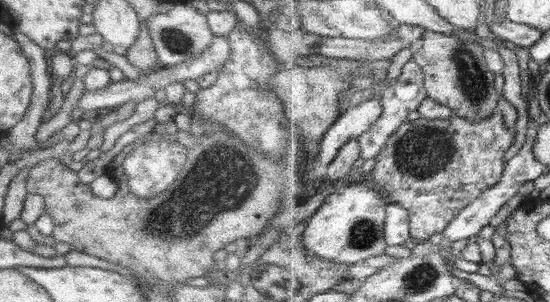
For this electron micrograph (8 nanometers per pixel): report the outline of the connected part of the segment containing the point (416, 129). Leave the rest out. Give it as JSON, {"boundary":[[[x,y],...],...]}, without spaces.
{"boundary":[[[497,111],[494,115],[470,121],[460,116],[445,120],[418,118],[403,123],[400,129],[390,137],[390,141],[376,157],[371,171],[374,187],[385,192],[392,204],[404,206],[411,213],[411,237],[426,241],[434,233],[443,233],[452,220],[471,203],[493,188],[503,176],[504,153],[514,144],[516,132],[506,127],[504,117]]]}

